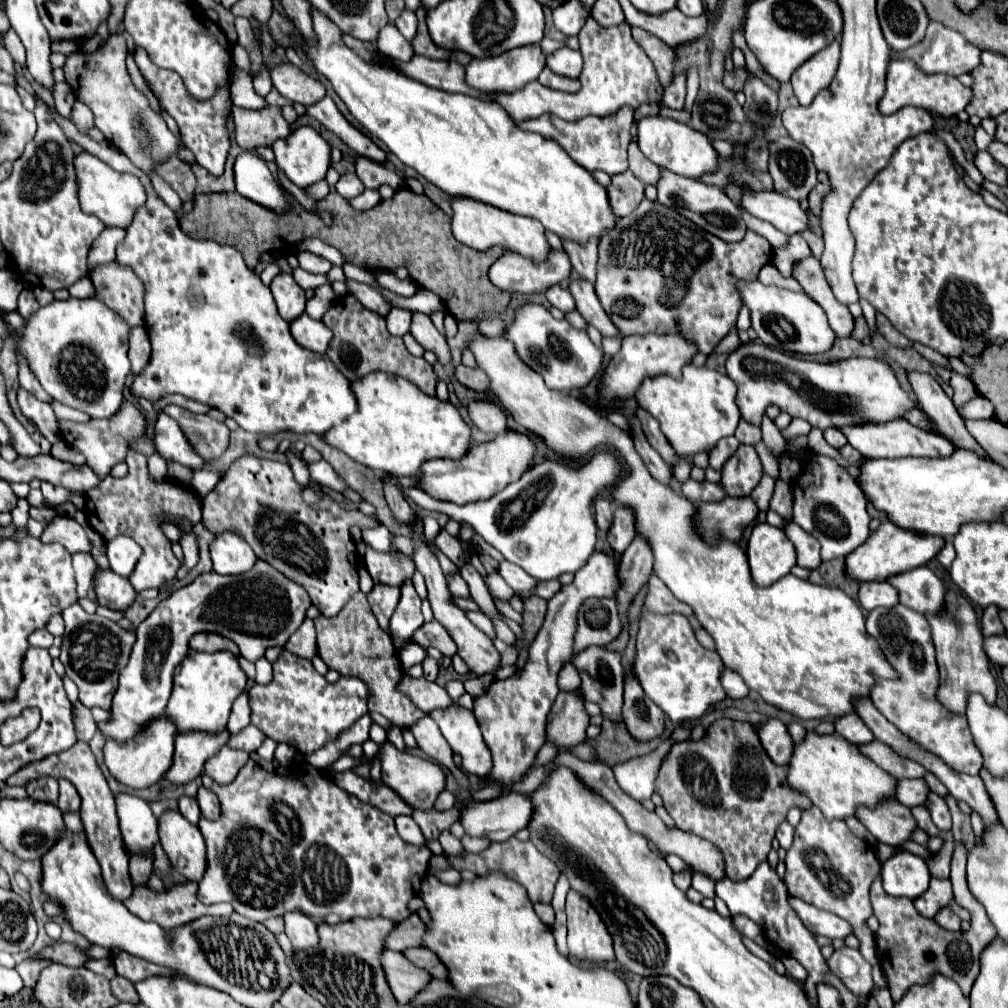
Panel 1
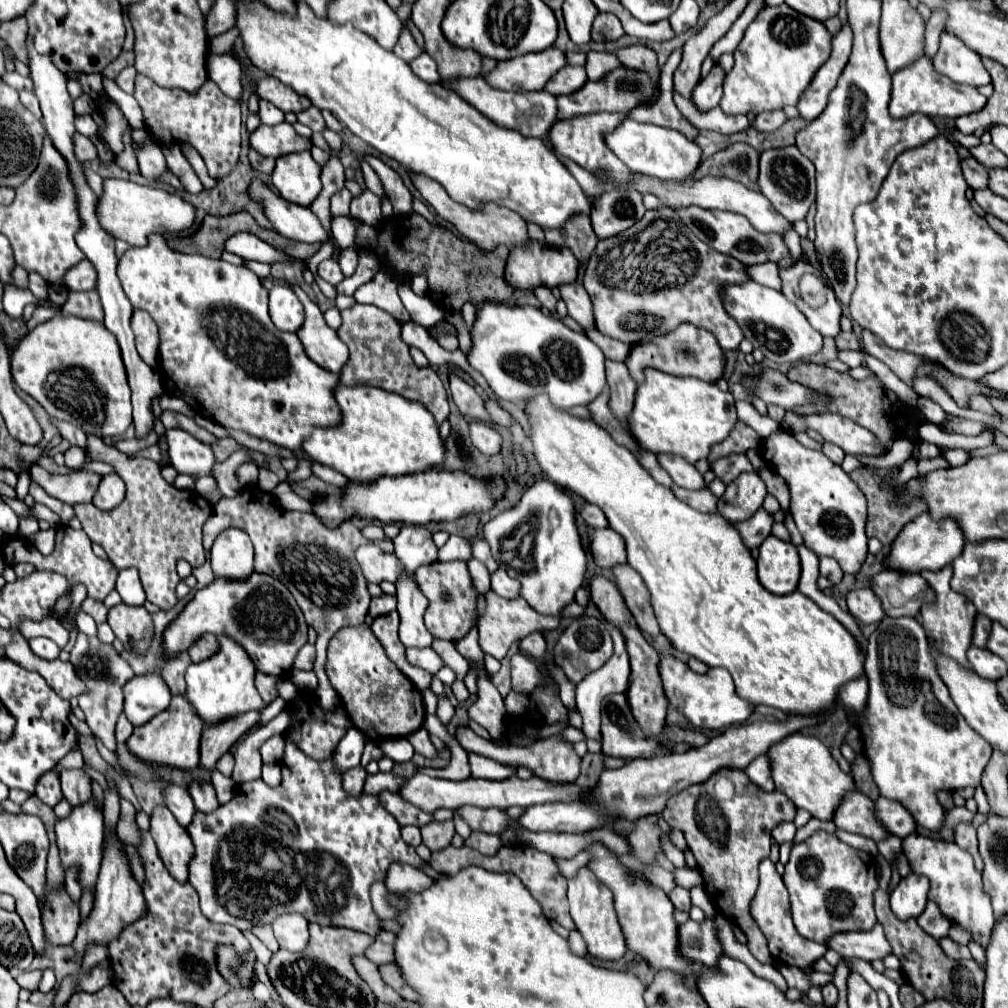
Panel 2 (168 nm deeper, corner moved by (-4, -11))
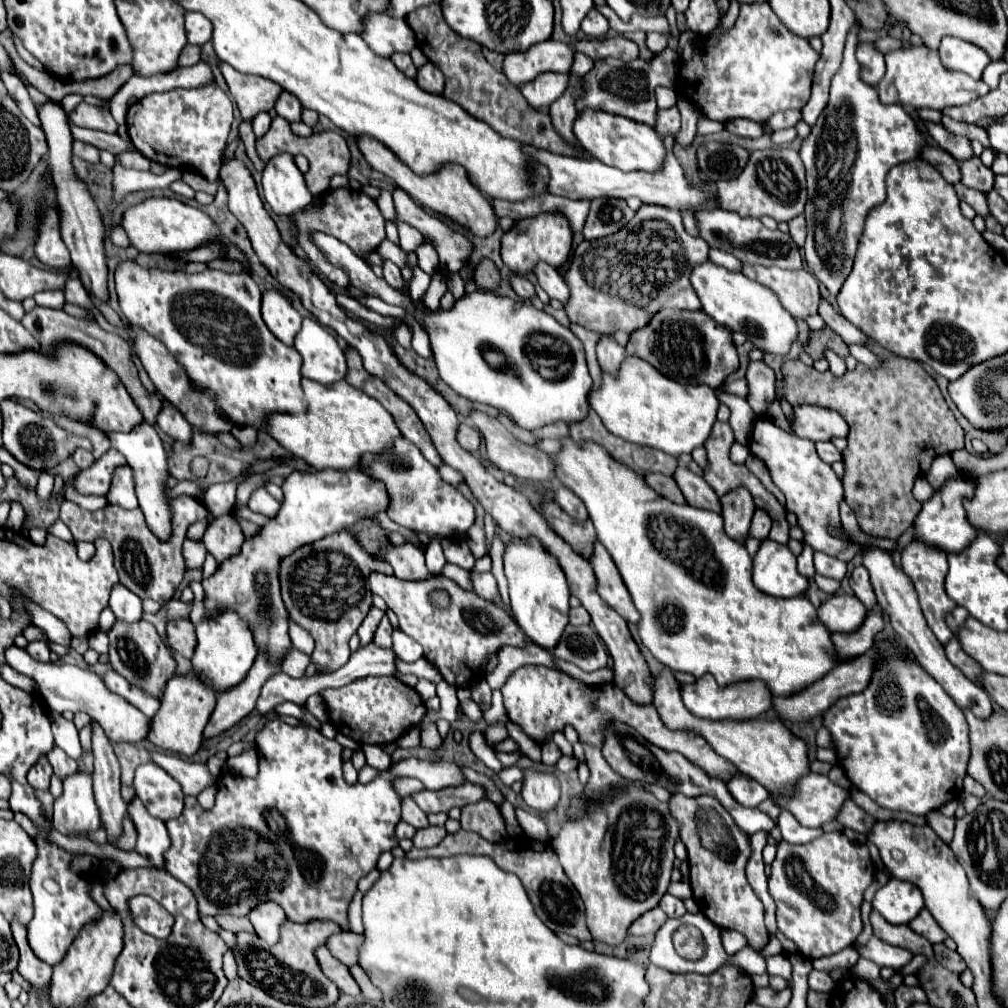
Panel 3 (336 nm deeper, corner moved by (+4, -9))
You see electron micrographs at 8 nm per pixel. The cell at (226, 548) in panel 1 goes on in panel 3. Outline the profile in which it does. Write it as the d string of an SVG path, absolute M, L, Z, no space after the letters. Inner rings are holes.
M233 515L213 517L203 537L207 551L217 559L217 563L237 555L243 541L245 535L241 531L241 525L233 519Z

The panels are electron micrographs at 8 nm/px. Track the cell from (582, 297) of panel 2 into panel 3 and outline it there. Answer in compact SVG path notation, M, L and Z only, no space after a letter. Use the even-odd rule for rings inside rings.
M539 261L539 263L535 265L533 273L535 273L535 277L537 277L537 283L541 285L541 289L543 289L549 297L559 299L561 303L567 301L567 297L569 297L569 287L565 285L563 277L559 275L559 271L557 271L555 267L551 267L551 265Z

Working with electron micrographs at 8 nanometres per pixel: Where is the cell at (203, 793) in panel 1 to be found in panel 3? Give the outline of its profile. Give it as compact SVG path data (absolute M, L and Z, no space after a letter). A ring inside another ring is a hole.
M149 751L149 757L153 763L157 763L161 769L165 769L179 785L183 787L185 795L199 795L205 787L215 783L215 777L207 769L205 763L191 763L183 761L175 755L161 753L161 751Z

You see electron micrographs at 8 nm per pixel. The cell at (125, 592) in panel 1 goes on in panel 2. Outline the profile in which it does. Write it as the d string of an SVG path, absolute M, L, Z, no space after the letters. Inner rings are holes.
M119 603L109 609L107 623L113 633L123 641L125 649L143 653L147 649L147 641L153 633L153 621L145 607L131 607L127 603Z

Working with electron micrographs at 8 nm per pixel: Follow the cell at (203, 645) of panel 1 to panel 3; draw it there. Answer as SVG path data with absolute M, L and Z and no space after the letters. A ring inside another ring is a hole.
M173 619L167 623L167 633L165 633L167 645L181 653L183 657L191 659L195 645L197 645L197 637L195 637L195 629L193 623L189 619Z

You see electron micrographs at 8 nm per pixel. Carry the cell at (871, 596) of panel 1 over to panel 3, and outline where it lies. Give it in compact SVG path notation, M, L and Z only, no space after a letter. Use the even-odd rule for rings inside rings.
M833 595L817 609L817 621L821 621L829 633L853 633L859 629L865 615L865 605L853 595Z

